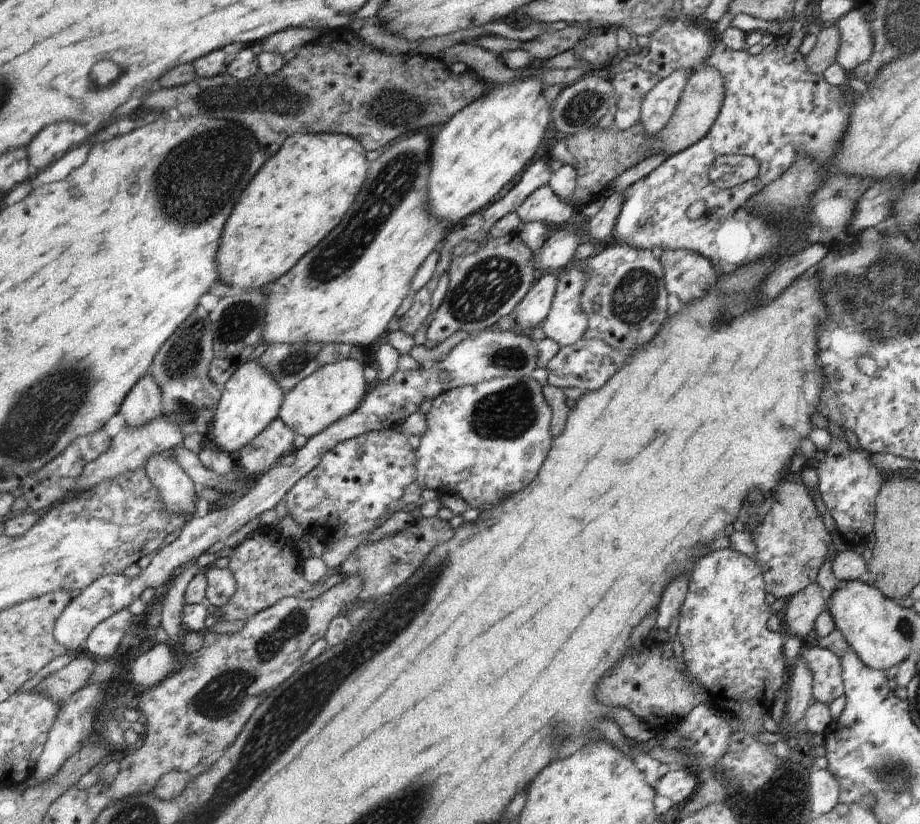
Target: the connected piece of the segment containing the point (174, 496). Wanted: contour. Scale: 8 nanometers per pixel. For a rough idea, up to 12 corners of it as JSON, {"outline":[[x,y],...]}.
{"outline":[[175,448],[154,454],[146,471],[171,514],[195,514],[198,486]]}

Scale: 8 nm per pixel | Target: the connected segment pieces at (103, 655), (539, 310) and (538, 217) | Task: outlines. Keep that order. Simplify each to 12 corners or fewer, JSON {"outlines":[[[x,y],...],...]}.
{"outlines":[[[127,609],[91,632],[83,653],[115,658],[135,616]],[[556,272],[541,274],[512,314],[517,330],[548,318],[558,287]],[[551,185],[538,188],[519,208],[522,222],[576,222]]]}

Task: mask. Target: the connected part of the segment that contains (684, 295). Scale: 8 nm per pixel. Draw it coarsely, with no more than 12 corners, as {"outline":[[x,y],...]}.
{"outline":[[693,251],[658,252],[668,292],[685,304],[715,284],[712,261]]}

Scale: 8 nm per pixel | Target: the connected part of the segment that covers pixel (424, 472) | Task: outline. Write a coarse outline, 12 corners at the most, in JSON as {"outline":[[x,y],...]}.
{"outline":[[533,377],[433,401],[418,481],[480,511],[527,488],[552,408]]}

